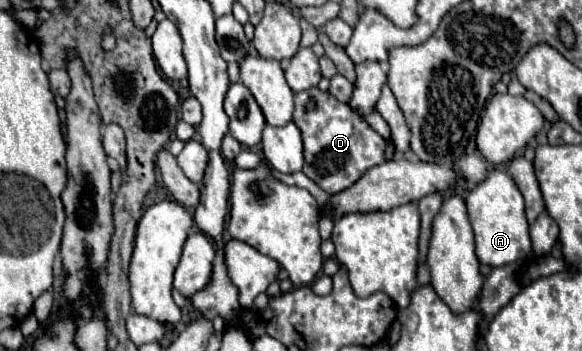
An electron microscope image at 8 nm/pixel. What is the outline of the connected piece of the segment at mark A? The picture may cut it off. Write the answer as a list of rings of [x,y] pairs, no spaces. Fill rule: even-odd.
[[[493,170],[479,186],[471,190],[465,200],[467,216],[475,232],[475,252],[481,264],[487,266],[507,266],[531,256],[531,240],[529,240],[529,224],[525,218],[523,196],[517,190],[511,176],[505,172]]]

